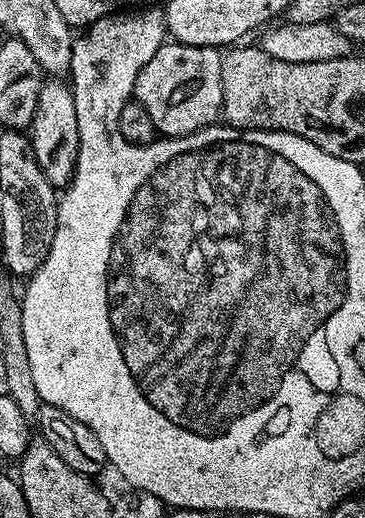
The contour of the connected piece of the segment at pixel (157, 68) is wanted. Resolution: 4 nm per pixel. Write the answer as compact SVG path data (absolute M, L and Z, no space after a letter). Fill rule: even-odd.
M166 42L157 51L155 58L151 58L151 62L147 62L139 70L133 87L133 96L150 114L156 131L162 137L190 136L192 132L200 132L201 129L218 123L219 117L222 115L221 103L223 102L221 58L222 53L215 48Z

